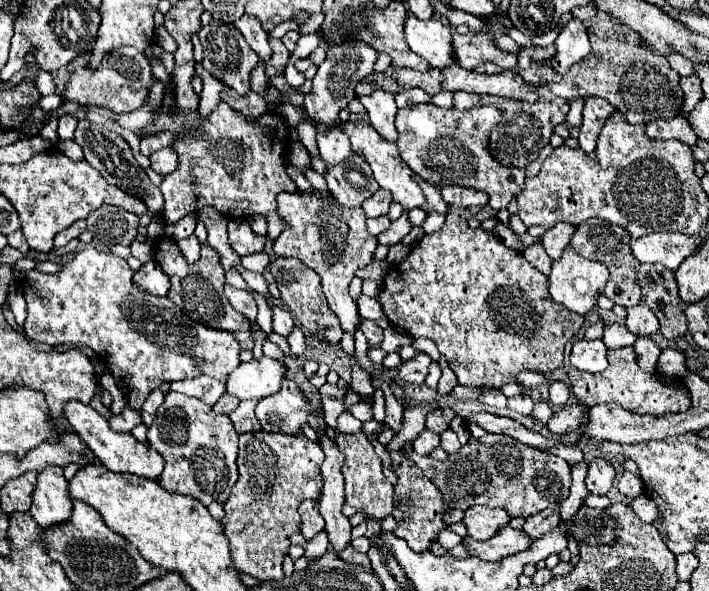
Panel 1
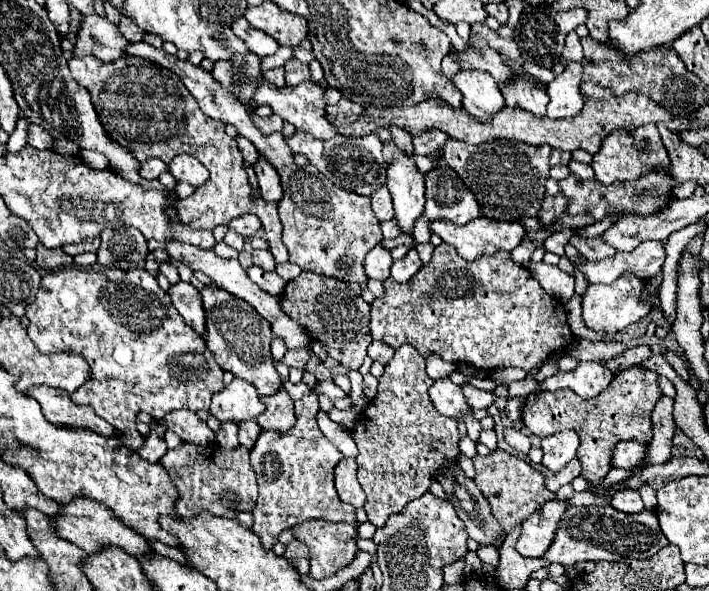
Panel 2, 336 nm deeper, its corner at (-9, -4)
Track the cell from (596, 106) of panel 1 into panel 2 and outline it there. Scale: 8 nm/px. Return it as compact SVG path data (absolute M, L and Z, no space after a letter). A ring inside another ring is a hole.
M645 124L641 126L641 130L637 130L637 134L609 134L609 138L605 138L605 146L601 146L601 150L593 156L593 170L595 170L595 178L609 186L613 182L627 182L627 180L639 180L641 176L649 174L649 172L663 172L663 174L671 174L671 166L669 166L669 156L665 152L665 146L661 144L661 136L655 128L655 124Z

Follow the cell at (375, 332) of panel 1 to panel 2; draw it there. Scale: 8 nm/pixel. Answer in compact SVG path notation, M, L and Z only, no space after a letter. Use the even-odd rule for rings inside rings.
M371 342L371 346L369 346L371 360L377 360L381 364L387 364L393 358L393 354L395 354L395 350L383 342Z

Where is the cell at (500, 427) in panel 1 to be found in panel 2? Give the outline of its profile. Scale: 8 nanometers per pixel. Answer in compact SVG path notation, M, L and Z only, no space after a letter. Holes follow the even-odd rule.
M401 346L379 378L377 398L367 404L353 428L359 448L357 476L367 494L367 520L381 528L389 514L401 512L411 500L425 494L441 466L439 450L455 450L455 420L439 414L429 398L433 380L425 372L425 360L411 346ZM363 430L363 432L361 432Z

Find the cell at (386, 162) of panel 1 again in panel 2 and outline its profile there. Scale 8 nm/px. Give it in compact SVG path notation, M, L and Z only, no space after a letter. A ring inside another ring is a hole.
M475 218L465 226L453 226L453 222L431 222L431 232L439 234L443 242L455 246L465 260L491 256L499 250L511 252L527 234L521 222L489 222L489 218Z

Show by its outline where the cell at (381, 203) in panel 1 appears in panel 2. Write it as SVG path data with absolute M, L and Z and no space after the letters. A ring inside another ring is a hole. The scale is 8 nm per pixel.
M387 186L377 188L371 194L371 200L373 200L373 212L381 222L383 220L393 220L393 200L391 200L391 194L389 194Z

